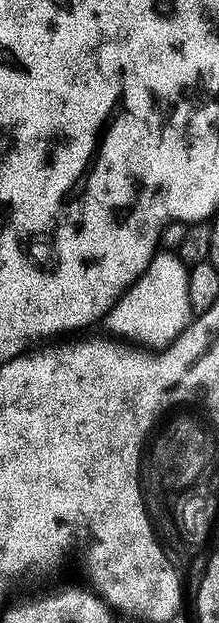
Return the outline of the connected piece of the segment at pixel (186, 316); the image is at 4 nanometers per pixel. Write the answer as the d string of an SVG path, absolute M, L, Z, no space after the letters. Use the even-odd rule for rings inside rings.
M177 252L155 253L146 270L130 284L130 290L110 308L104 318L104 325L117 338L137 343L147 350L165 349L185 332L192 321L192 310L188 303L189 274L189 268Z

